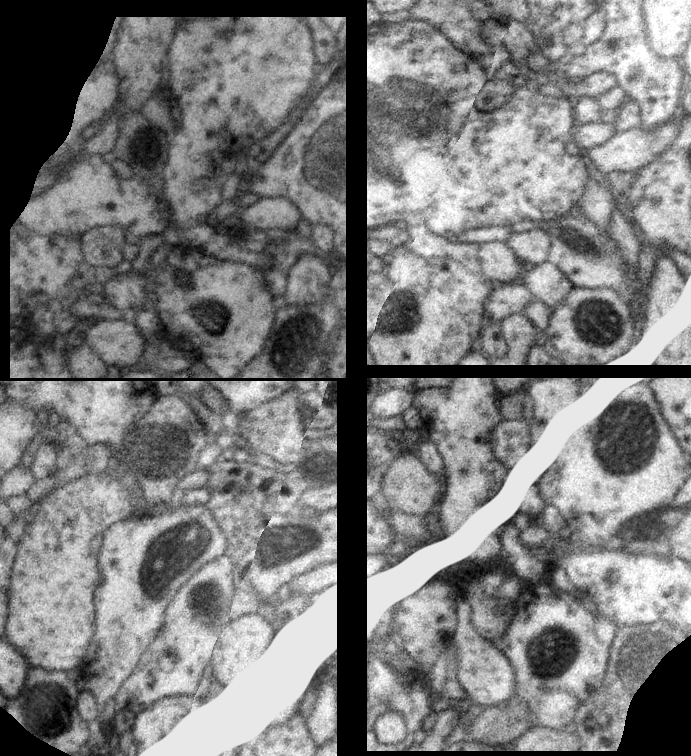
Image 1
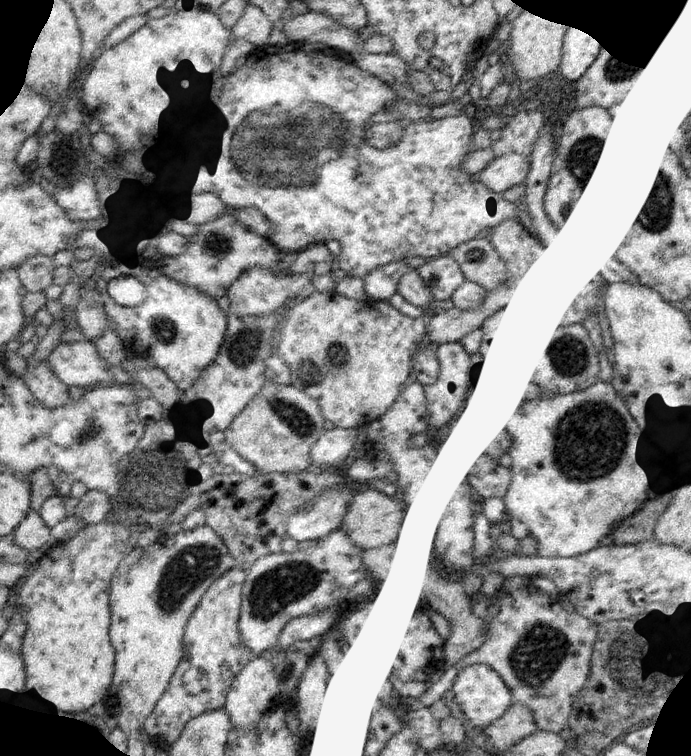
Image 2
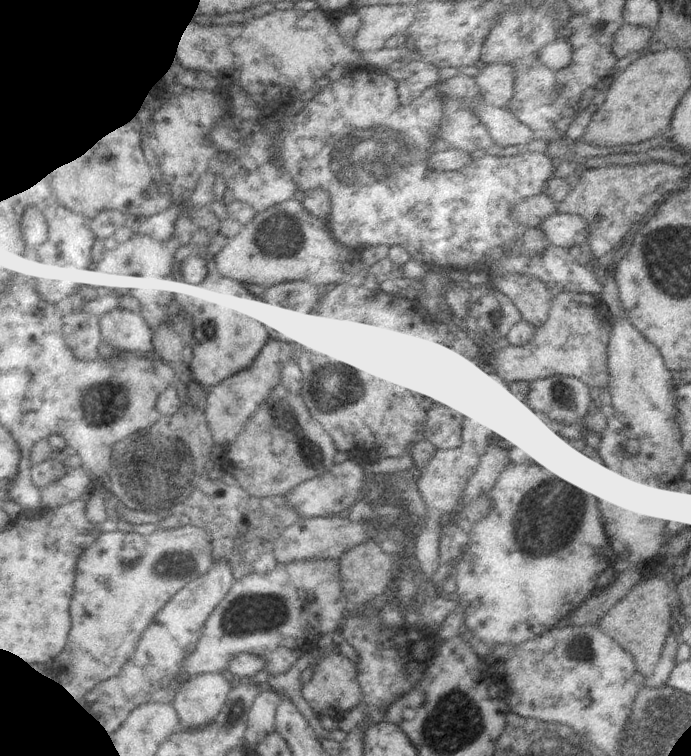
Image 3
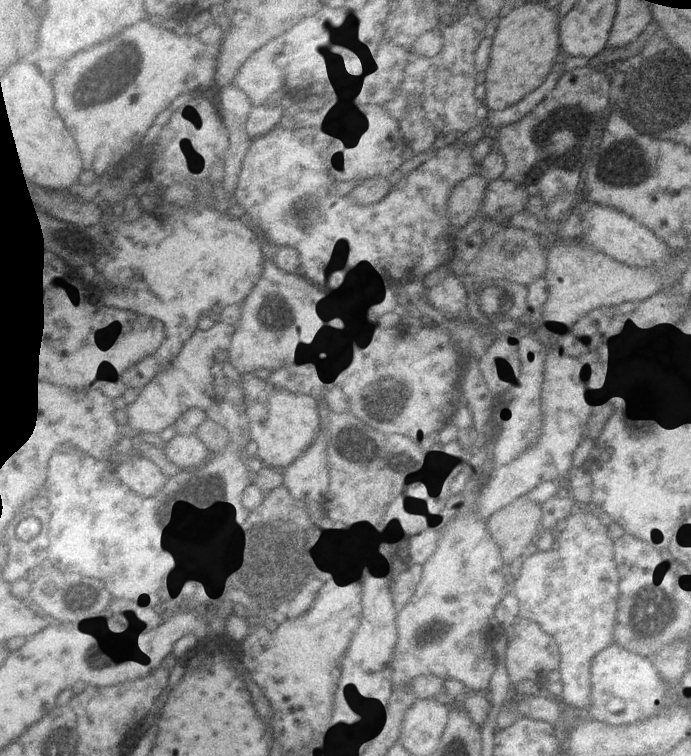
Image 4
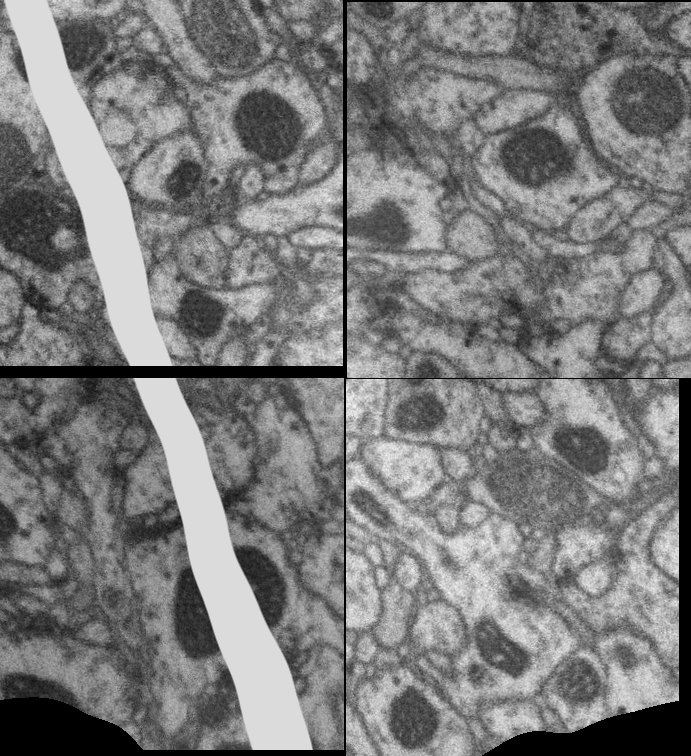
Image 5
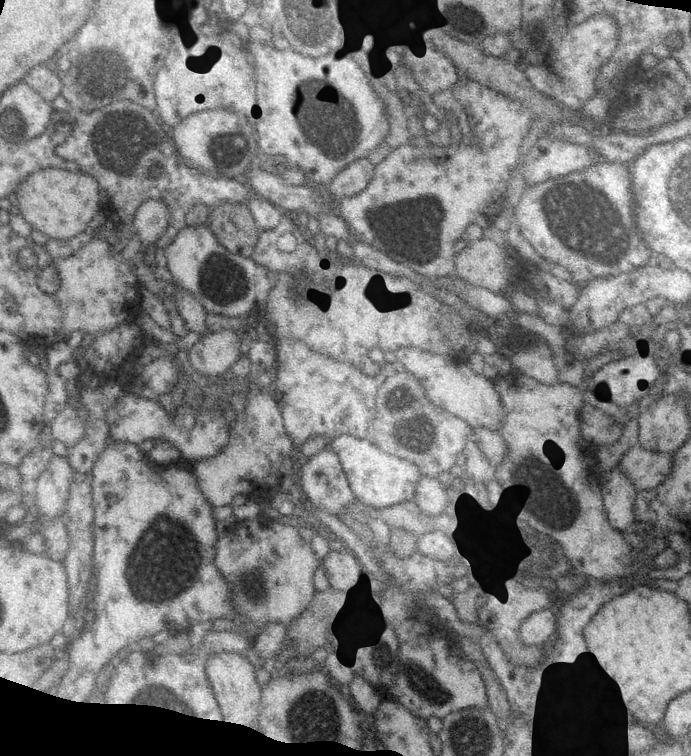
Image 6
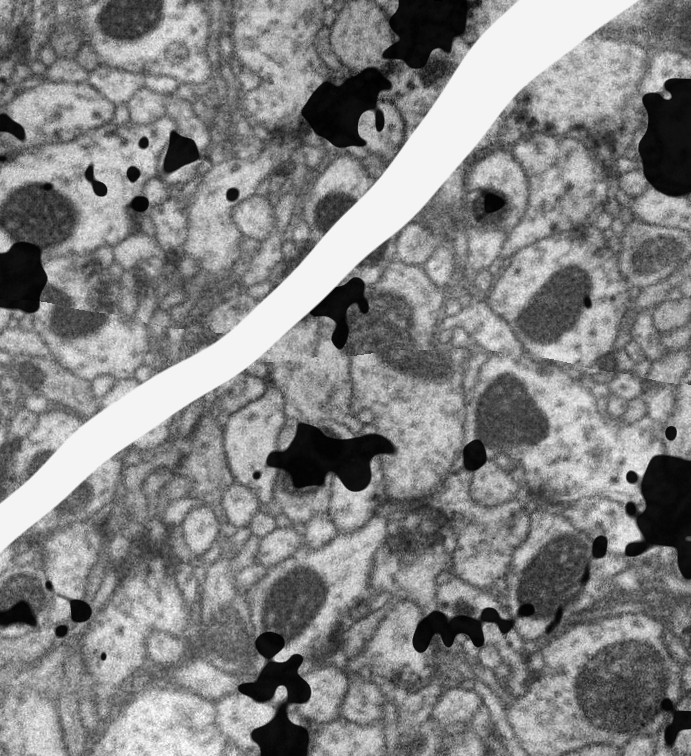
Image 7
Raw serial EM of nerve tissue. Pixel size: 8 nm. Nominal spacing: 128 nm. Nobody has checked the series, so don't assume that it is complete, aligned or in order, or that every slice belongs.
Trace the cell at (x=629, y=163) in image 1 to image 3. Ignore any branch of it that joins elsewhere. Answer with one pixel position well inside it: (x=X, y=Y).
(x=563, y=232)

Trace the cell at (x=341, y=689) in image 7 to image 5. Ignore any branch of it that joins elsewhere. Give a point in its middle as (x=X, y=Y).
(x=680, y=372)

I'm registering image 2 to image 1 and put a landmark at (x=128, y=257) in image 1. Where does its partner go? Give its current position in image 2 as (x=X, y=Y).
(x=65, y=280)

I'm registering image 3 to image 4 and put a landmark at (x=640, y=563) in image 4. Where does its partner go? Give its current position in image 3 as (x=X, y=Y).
(x=464, y=667)

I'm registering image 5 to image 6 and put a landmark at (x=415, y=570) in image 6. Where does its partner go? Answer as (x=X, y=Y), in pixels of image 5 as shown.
(x=470, y=547)

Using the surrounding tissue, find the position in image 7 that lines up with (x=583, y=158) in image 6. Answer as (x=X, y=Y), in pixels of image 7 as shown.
(x=619, y=561)

